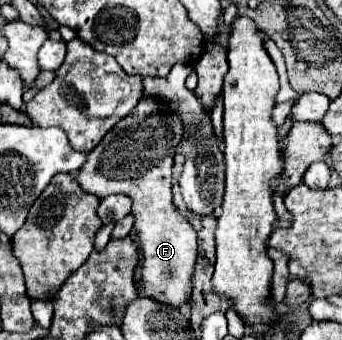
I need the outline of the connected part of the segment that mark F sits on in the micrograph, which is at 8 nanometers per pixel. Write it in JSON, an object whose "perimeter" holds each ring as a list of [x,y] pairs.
{"perimeter":[[[143,97],[135,111],[121,119],[103,141],[87,155],[85,165],[77,173],[83,191],[97,197],[113,193],[125,193],[133,199],[137,243],[141,247],[141,281],[143,295],[181,307],[191,297],[191,279],[197,257],[197,237],[189,221],[185,221],[173,205],[171,193],[171,167],[175,157],[175,145],[181,139],[171,125],[183,125],[179,115],[169,107],[163,107],[159,99]]]}

